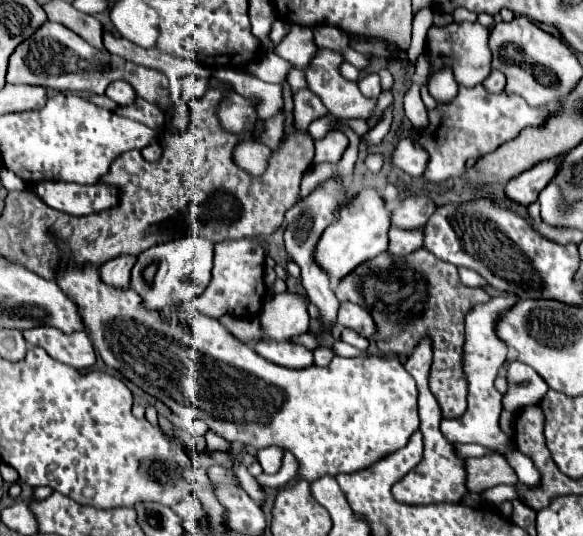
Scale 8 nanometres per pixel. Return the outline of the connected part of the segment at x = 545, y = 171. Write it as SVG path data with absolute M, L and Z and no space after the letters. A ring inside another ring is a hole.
M561 158L537 162L533 168L525 170L519 176L515 176L513 180L509 180L509 184L505 186L507 198L515 200L517 204L529 206L531 202L537 200L539 192L553 180L553 176L557 174L557 168L561 168Z

